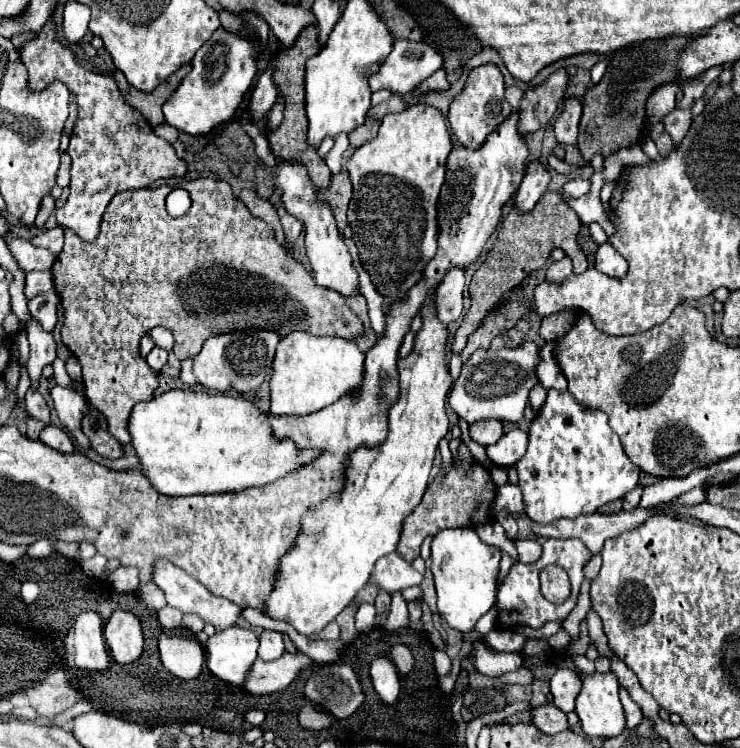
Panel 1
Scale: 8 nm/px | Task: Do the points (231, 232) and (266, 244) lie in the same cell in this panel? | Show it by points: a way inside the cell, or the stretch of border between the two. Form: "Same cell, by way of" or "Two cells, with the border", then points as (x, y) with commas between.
Same cell, by way of (260, 243)

